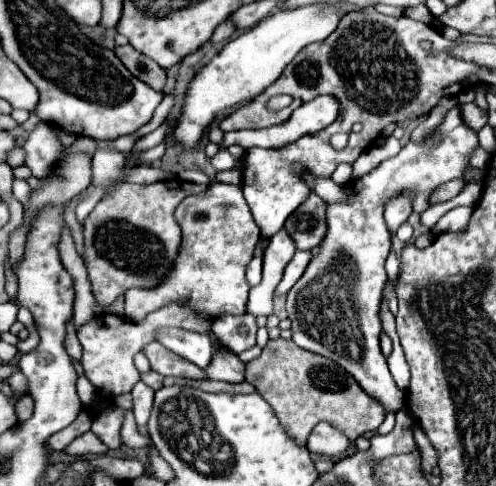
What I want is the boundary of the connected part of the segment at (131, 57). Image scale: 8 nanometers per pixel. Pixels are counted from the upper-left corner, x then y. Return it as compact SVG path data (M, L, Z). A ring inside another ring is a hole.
M116 46L116 54L136 78L140 78L142 82L146 82L148 86L152 86L158 92L164 88L166 72L154 60L140 54L132 46Z

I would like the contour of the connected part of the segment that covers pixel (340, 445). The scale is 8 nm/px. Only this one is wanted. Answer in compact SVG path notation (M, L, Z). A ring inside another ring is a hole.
M326 422L318 424L308 440L308 450L326 458L342 456L348 450L348 446L350 446L350 440L340 430L336 430Z

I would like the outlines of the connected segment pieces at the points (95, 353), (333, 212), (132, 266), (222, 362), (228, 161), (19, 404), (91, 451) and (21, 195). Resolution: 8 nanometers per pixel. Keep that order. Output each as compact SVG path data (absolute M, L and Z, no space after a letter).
M170 304L166 308L160 308L138 324L132 324L130 320L120 316L110 316L110 314L98 316L98 320L90 320L78 332L78 340L84 348L82 366L84 366L86 378L96 386L98 396L108 400L118 394L130 392L134 384L140 380L140 372L134 366L134 354L154 340L154 332L158 328L178 326L178 328L194 330L194 332L208 332L210 324L212 320L206 320L204 316L198 316L196 312L190 312L190 308L182 308L182 304Z
M454 106L444 122L424 140L420 142L408 142L398 156L382 162L376 170L366 174L364 178L356 180L356 184L350 182L348 192L350 200L346 204L328 204L326 216L328 216L328 232L324 244L320 244L320 254L312 258L310 268L306 268L302 280L294 284L294 288L288 292L286 298L286 310L288 318L292 320L292 340L294 340L294 330L296 330L296 344L304 350L310 350L314 354L320 354L338 366L342 366L348 374L354 376L354 380L360 384L360 388L378 400L386 414L388 412L398 412L406 404L406 392L402 392L386 364L384 354L380 352L380 332L382 332L382 322L380 322L380 300L382 300L382 288L386 284L386 270L384 262L386 256L390 254L390 232L386 228L386 222L382 218L384 204L394 196L394 192L402 192L402 188L414 188L416 190L416 200L414 200L414 210L424 212L430 208L430 194L442 186L444 182L450 180L464 180L464 172L470 166L470 156L478 148L478 136L462 124L462 116L458 106Z
M172 178L156 184L116 184L112 194L102 198L84 220L86 268L92 280L92 292L102 308L112 304L128 288L152 288L172 268L180 246L180 230L174 220L174 208L184 196L200 194L208 186Z
M208 332L212 346L214 346L214 356L212 362L206 366L206 376L210 380L222 380L222 382L242 382L244 380L244 362L226 346L218 342L214 332Z
M220 146L220 150L218 150L218 154L212 158L212 166L214 166L216 172L232 170L232 168L236 168L236 164L238 164L236 158L232 158L230 152L228 152L226 148L222 148L222 146Z
M24 394L24 396L19 398L15 404L16 418L18 418L18 422L24 422L24 420L31 418L32 410L34 410L34 400L32 400L28 394Z
M84 432L84 434L78 436L72 444L68 444L64 452L70 454L70 456L76 456L76 458L88 458L88 456L106 454L106 452L108 452L108 446L102 444L102 442L98 440L98 436L94 436L92 432Z
M16 178L16 180L14 180L14 188L12 188L12 192L14 192L14 198L16 198L20 204L24 204L24 202L28 200L32 188L28 186L26 180L18 180L18 178Z

